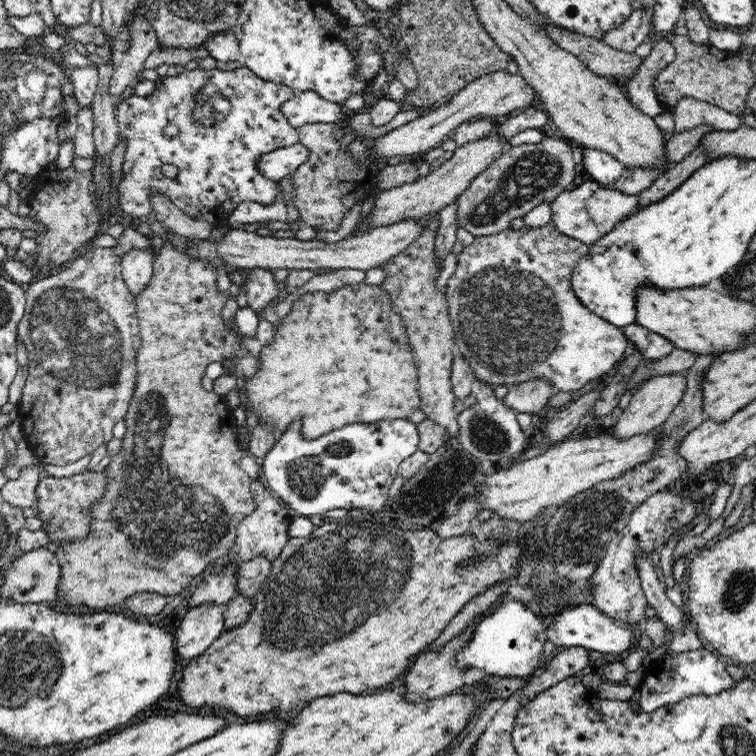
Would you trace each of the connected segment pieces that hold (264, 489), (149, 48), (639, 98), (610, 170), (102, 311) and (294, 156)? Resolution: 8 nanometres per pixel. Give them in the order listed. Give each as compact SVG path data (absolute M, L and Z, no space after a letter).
M262 479L256 480L252 486L252 494L258 508L250 516L242 519L237 528L237 537L235 540L235 552L241 561L249 561L257 556L266 557L270 562L275 561L286 543L289 541L289 526L293 518L298 514L290 509L286 504L280 504L272 497L272 493Z
M143 18L134 22L130 48L123 54L120 66L113 70L109 82L108 91L114 102L132 93L132 86L139 80L148 55L156 48L159 48L159 40L151 22Z
M662 38L651 48L651 53L642 59L640 66L634 74L628 76L626 84L626 99L640 109L642 113L654 118L663 112L663 106L659 103L654 81L676 56L674 47L670 41Z
M583 147L582 164L590 178L602 185L614 184L625 170L617 158L598 148Z
M118 245L112 248L96 248L81 251L74 262L67 269L57 273L56 275L44 275L37 282L30 283L26 286L26 310L22 320L19 322L17 338L20 342L26 344L28 348L28 356L30 358L30 372L28 382L24 386L24 394L19 401L19 413L17 414L22 424L23 435L31 447L34 449L35 455L39 461L46 464L61 467L72 464L85 457L114 439L113 428L117 422L124 420L130 402L134 398L136 390L138 370L137 370L137 352L141 345L139 318L135 307L135 300L130 289L124 282L121 271L121 260L125 250Z
M298 142L289 147L280 147L266 153L258 159L258 169L272 180L282 180L287 174L294 173L302 164L306 164L309 148Z

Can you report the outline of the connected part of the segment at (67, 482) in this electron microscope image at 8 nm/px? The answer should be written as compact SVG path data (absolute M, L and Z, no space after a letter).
M86 468L72 476L48 475L42 478L35 490L37 498L35 509L36 517L41 520L41 523L46 523L45 532L48 534L49 541L64 546L90 536L94 506L102 500L108 487L109 480L105 471L97 471L93 468Z

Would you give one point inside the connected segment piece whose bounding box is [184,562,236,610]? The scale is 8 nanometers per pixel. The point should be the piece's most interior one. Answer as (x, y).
(219, 588)

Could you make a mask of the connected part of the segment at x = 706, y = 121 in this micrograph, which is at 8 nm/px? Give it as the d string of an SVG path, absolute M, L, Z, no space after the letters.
M690 97L681 98L673 114L673 132L676 134L702 125L708 125L714 131L733 131L743 125L741 115Z

